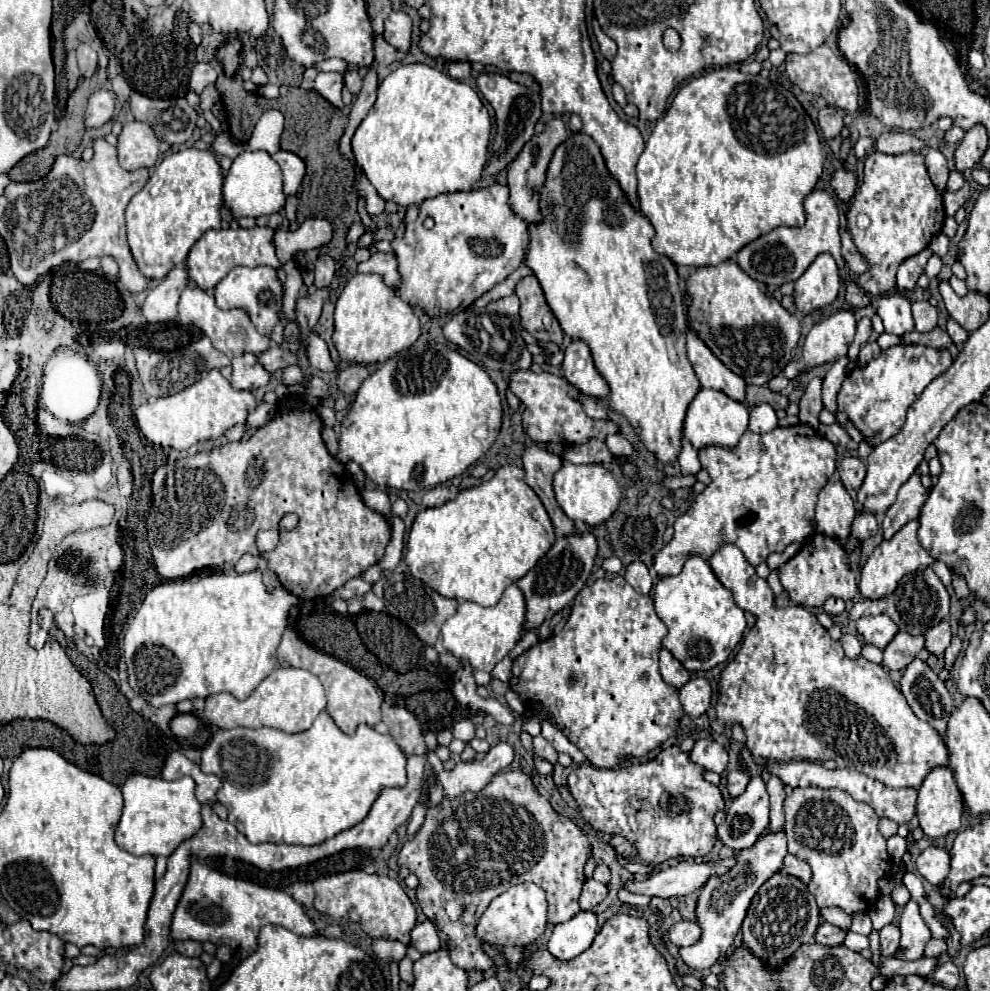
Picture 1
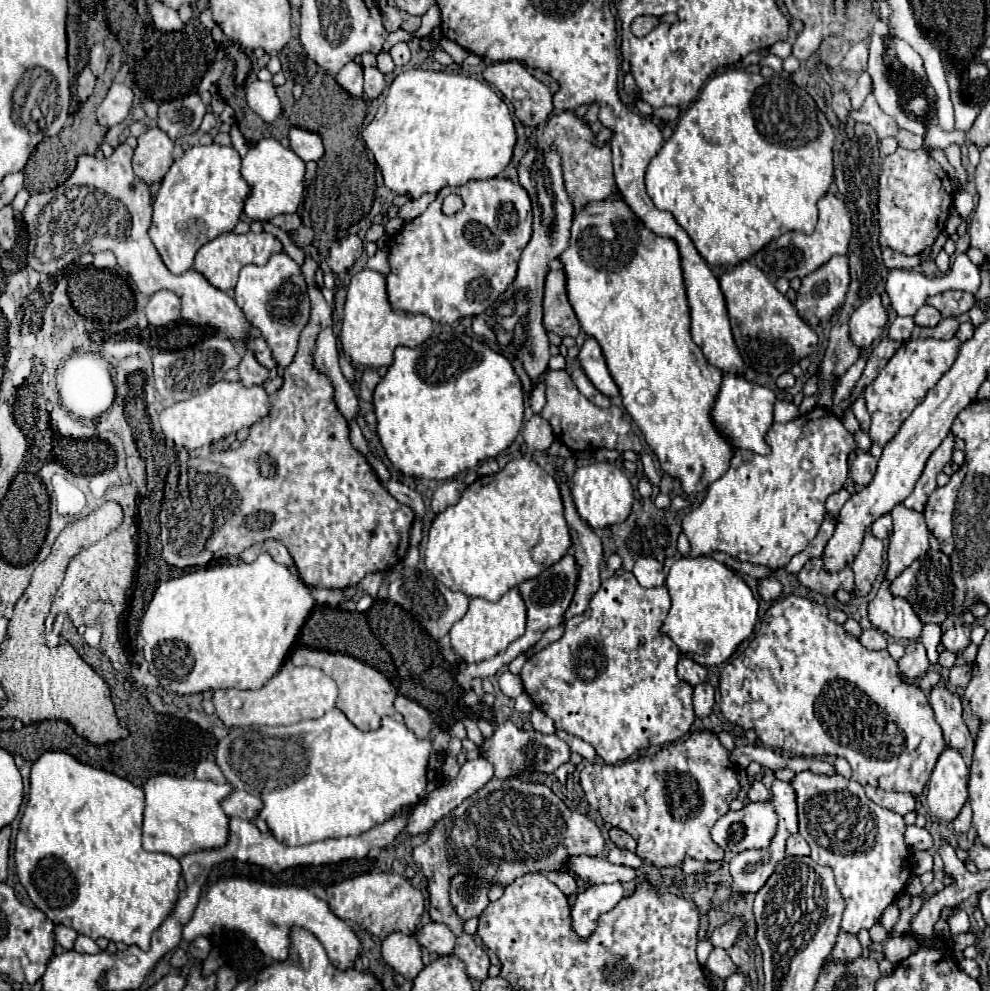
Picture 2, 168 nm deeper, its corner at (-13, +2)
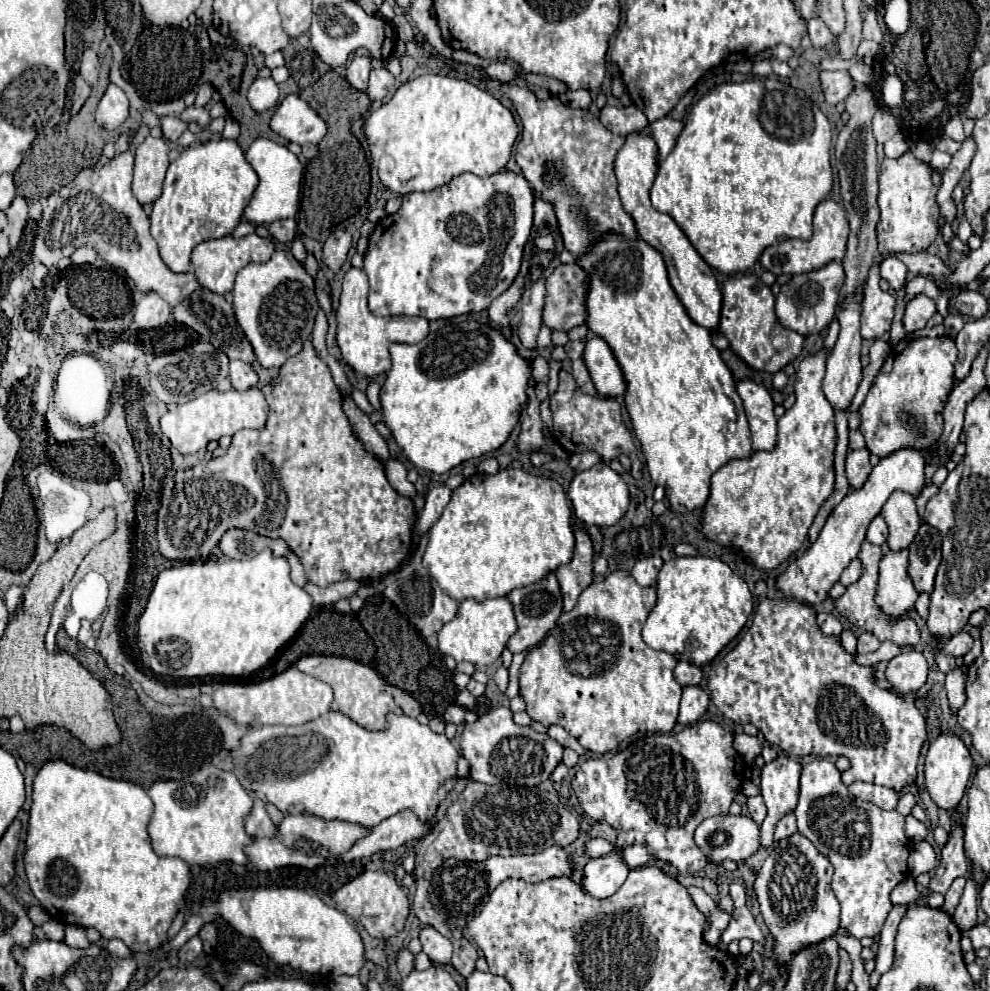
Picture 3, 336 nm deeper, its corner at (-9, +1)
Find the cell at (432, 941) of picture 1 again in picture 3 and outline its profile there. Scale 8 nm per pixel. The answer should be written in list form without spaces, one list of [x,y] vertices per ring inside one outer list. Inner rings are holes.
[[[426,927],[420,931],[422,951],[430,957],[434,965],[448,965],[452,957],[452,943],[444,935],[440,935],[434,927]]]

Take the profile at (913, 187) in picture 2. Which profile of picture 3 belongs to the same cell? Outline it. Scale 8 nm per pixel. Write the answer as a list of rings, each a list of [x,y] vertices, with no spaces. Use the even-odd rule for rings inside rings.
[[[904,153],[898,159],[884,159],[880,167],[880,223],[878,243],[886,253],[918,253],[926,251],[938,235],[940,209],[936,205],[936,191],[942,179],[940,173],[918,161],[914,153]]]

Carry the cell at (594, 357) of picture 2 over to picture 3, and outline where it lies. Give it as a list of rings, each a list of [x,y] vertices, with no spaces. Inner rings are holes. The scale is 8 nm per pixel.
[[[590,335],[586,339],[586,349],[584,349],[584,361],[590,371],[590,377],[596,385],[598,395],[602,397],[618,397],[626,391],[626,379],[622,375],[622,369],[608,347],[608,343],[598,337]]]

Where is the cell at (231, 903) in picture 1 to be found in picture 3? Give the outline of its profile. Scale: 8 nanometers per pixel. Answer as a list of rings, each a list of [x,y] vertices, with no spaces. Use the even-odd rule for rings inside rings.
[[[310,887],[242,888],[220,892],[216,900],[206,900],[200,915],[192,915],[178,935],[162,943],[164,951],[180,949],[200,927],[216,917],[226,919],[238,933],[256,939],[266,955],[276,963],[290,965],[306,973],[322,975],[358,975],[364,965],[364,943],[354,923],[338,911],[328,907],[321,899],[322,893]]]

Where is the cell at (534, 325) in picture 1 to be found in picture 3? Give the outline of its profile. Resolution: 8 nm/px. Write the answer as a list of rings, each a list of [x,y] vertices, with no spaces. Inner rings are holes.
[[[560,263],[546,279],[546,303],[542,323],[554,331],[570,331],[586,323],[586,297],[590,275],[578,263]],[[580,273],[580,279],[578,279]]]

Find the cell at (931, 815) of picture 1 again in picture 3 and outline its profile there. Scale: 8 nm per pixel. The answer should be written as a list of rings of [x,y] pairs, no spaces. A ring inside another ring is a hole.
[[[940,733],[932,743],[930,743],[930,749],[924,757],[924,775],[926,775],[926,789],[932,797],[932,801],[942,807],[942,809],[954,809],[966,787],[968,787],[968,781],[970,781],[970,775],[972,775],[972,769],[974,769],[974,761],[972,761],[972,755],[966,747],[966,743],[954,735],[954,733]]]

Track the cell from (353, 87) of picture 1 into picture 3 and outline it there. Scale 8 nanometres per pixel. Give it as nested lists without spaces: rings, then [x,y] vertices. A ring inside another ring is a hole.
[[[384,67],[382,69],[372,69],[370,85],[368,85],[366,93],[370,95],[372,101],[384,99],[388,95],[388,91],[394,87],[394,83],[396,83],[396,79],[388,69],[384,69]]]

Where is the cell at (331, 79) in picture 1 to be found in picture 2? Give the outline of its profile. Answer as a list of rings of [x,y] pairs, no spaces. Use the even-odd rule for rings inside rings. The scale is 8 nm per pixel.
[[[348,62],[338,74],[336,82],[354,98],[362,98],[362,66],[356,62]]]

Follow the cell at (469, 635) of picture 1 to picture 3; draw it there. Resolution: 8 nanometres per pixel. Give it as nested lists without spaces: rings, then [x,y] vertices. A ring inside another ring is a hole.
[[[506,597],[488,599],[484,603],[468,599],[468,601],[460,603],[456,617],[438,631],[438,649],[444,655],[454,657],[458,663],[468,661],[476,669],[480,669],[480,667],[488,667],[500,659],[508,639],[514,633],[516,633],[516,619],[514,619],[512,603]]]

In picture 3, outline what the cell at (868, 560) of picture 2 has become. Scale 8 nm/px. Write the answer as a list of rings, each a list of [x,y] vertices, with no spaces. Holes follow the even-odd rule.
[[[864,541],[862,551],[860,551],[860,561],[864,563],[864,575],[862,575],[856,583],[852,583],[852,585],[846,587],[846,593],[834,601],[834,607],[836,607],[836,611],[838,611],[840,615],[844,615],[850,623],[854,623],[854,625],[858,625],[858,627],[862,627],[862,629],[874,633],[874,635],[878,637],[878,641],[890,641],[890,643],[894,643],[894,645],[898,645],[898,647],[908,649],[908,647],[912,647],[912,645],[916,645],[916,643],[920,641],[920,631],[918,631],[916,621],[914,621],[908,613],[904,613],[904,615],[900,615],[900,617],[890,617],[890,615],[886,615],[886,613],[876,605],[878,563],[880,563],[880,559],[882,559],[880,547],[878,547],[878,545],[872,545],[872,543],[868,543],[868,541]]]

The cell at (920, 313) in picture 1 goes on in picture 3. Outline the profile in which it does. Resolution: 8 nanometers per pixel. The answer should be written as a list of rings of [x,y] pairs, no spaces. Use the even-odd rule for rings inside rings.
[[[916,295],[906,305],[906,311],[904,311],[904,317],[902,317],[904,331],[912,333],[912,331],[918,331],[918,329],[924,329],[926,321],[934,313],[936,313],[936,303],[930,297],[926,297],[926,295]]]

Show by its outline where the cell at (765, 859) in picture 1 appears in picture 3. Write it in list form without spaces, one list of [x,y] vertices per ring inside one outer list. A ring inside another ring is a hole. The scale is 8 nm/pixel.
[[[784,755],[762,767],[762,797],[768,807],[768,815],[760,825],[760,839],[764,847],[770,847],[774,841],[774,825],[778,823],[778,817],[792,811],[798,803],[800,773],[802,763]]]

